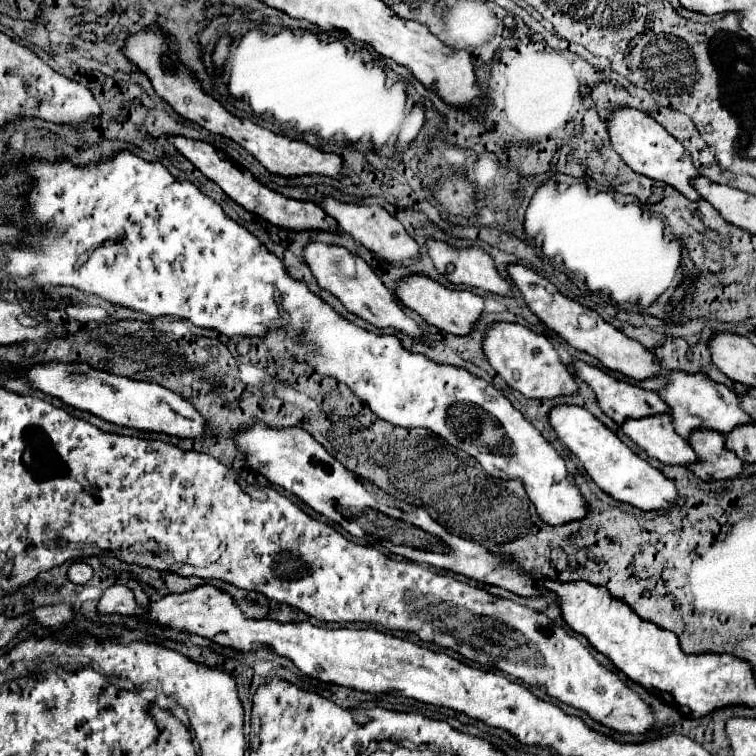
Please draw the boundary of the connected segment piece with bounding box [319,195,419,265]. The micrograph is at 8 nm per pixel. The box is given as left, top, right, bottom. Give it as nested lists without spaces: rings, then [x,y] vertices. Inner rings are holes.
[[[325,195],[319,205],[329,217],[333,217],[337,221],[337,227],[341,231],[351,235],[355,241],[363,243],[367,249],[377,253],[381,259],[387,259],[389,263],[397,263],[397,265],[407,265],[411,259],[417,257],[419,245],[409,237],[405,227],[393,215],[389,215],[381,205],[341,203],[341,201],[337,201],[337,199],[329,197],[329,195]]]

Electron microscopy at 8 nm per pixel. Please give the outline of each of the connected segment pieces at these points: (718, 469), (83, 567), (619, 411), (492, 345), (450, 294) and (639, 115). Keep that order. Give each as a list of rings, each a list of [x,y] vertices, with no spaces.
[[[695,429],[689,435],[689,445],[697,453],[697,461],[685,467],[703,481],[731,479],[737,477],[743,469],[743,463],[735,457],[735,453],[723,447],[723,435],[719,433]]]
[[[75,561],[67,569],[67,577],[75,584],[84,585],[93,577],[93,569],[85,561]]]
[[[573,361],[569,367],[571,367],[571,371],[573,371],[573,375],[575,375],[577,379],[585,381],[585,383],[593,389],[595,399],[597,399],[601,411],[603,411],[607,417],[611,417],[615,423],[621,423],[621,421],[625,421],[627,417],[639,419],[639,417],[647,417],[647,415],[667,413],[667,411],[669,411],[669,407],[667,407],[667,405],[657,397],[657,393],[653,393],[653,391],[647,391],[647,389],[641,389],[641,387],[637,387],[637,385],[619,381],[619,379],[607,375],[605,371],[593,367],[593,365],[587,365],[587,363],[583,363],[583,361]]]
[[[491,323],[483,335],[483,353],[489,365],[503,377],[503,381],[515,391],[531,399],[569,395],[577,391],[575,379],[569,369],[559,361],[557,351],[547,341],[547,337],[529,331],[515,323]]]
[[[407,275],[399,279],[395,287],[395,295],[405,307],[419,313],[429,325],[435,325],[437,329],[451,335],[467,335],[483,311],[483,299],[479,295],[471,291],[447,289],[427,275]]]
[[[617,107],[617,109],[611,111],[611,115],[605,123],[607,123],[611,147],[635,173],[671,185],[691,201],[701,199],[699,193],[695,193],[695,189],[689,185],[689,181],[699,175],[695,165],[691,163],[689,153],[653,117],[649,117],[643,111],[631,109],[631,107]]]

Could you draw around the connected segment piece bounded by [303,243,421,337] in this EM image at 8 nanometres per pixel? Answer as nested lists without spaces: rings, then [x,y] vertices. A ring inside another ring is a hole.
[[[309,243],[303,247],[303,259],[309,265],[311,273],[315,275],[319,287],[331,291],[345,305],[345,309],[351,311],[353,315],[357,315],[381,329],[393,327],[411,337],[421,337],[419,325],[401,311],[401,305],[397,303],[395,295],[383,285],[383,281],[375,275],[375,271],[359,255],[353,255],[345,247],[339,247],[339,245]]]

